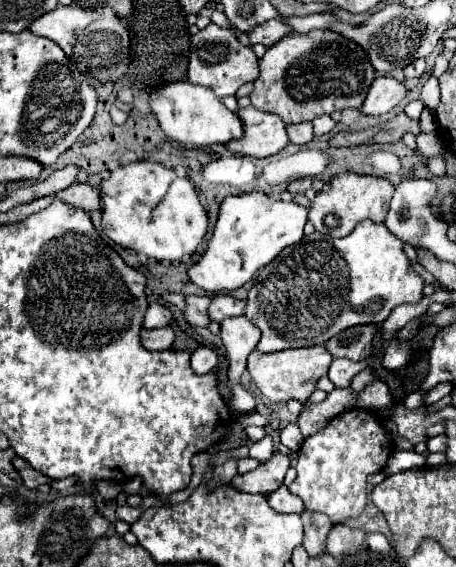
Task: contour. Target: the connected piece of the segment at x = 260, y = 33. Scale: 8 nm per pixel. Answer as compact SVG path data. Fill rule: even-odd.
M274 18L274 20L268 20L266 24L262 24L260 28L254 28L254 32L250 32L248 38L252 44L264 44L266 48L270 48L290 32L294 32L294 30L286 24L284 18Z

